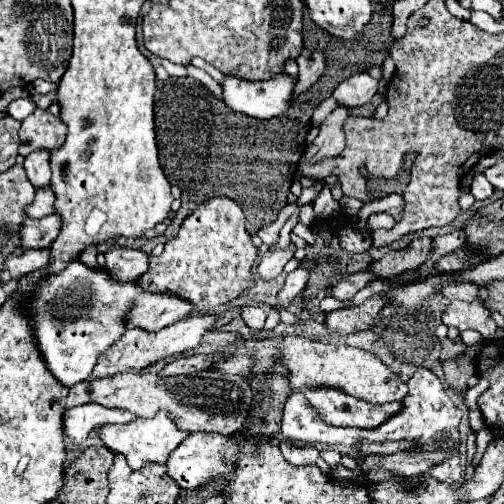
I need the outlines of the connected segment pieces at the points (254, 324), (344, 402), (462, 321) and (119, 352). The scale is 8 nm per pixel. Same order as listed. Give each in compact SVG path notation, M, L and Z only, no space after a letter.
M243 306L241 308L241 318L251 330L259 332L259 330L263 330L267 314L265 314L265 310L261 306Z
M313 388L303 392L329 424L347 424L349 428L377 428L399 414L401 404L371 404L335 388Z
M451 302L443 312L443 324L459 330L475 330L482 338L491 340L495 336L495 320L481 302Z
M189 316L187 320L179 320L159 332L143 332L141 328L131 328L131 330L125 330L123 336L119 340L115 340L97 360L91 376L87 380L95 380L95 378L109 378L109 376L115 376L115 374L121 374L121 372L129 372L129 370L143 370L151 364L157 364L159 360L163 358L169 358L169 356L175 356L175 354L185 354L185 352L191 352L201 336L211 330L211 326L217 322L215 316Z

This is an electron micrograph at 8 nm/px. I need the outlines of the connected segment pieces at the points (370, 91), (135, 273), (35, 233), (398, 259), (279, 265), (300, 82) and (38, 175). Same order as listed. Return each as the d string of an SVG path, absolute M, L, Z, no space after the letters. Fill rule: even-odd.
M365 72L353 74L351 78L343 80L335 92L333 98L337 98L343 106L353 108L353 106L365 106L377 92L379 82L371 80L371 76L367 76Z
M113 248L105 254L107 272L119 282L135 282L143 272L147 272L147 254L141 250Z
M49 214L39 220L23 220L19 228L19 238L21 238L21 248L31 250L31 248L47 248L55 236L59 234L59 216Z
M419 238L413 240L407 248L403 250L391 250L385 254L381 260L371 264L371 270L377 272L379 276L395 276L405 270L413 270L427 262L429 254L433 252L433 238Z
M289 244L287 248L283 250L271 250L271 252L265 252L261 256L261 262L259 262L259 276L263 280L271 280L275 276L279 276L283 272L283 266L293 258L295 254L295 244Z
M303 50L301 56L297 58L297 66L299 66L299 78L297 78L297 84L293 88L295 98L301 92L309 90L319 80L319 76L325 70L325 60L323 60L323 54L319 54L315 50Z
M33 152L31 156L25 158L25 172L29 182L33 184L35 190L45 188L51 178L51 168L49 168L49 152Z

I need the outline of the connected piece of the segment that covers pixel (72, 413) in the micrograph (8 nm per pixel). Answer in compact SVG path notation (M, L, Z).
M83 404L83 406L69 408L65 412L65 434L75 444L81 444L95 428L101 428L105 424L127 424L133 422L135 418L137 416L127 410L105 408L99 404Z

